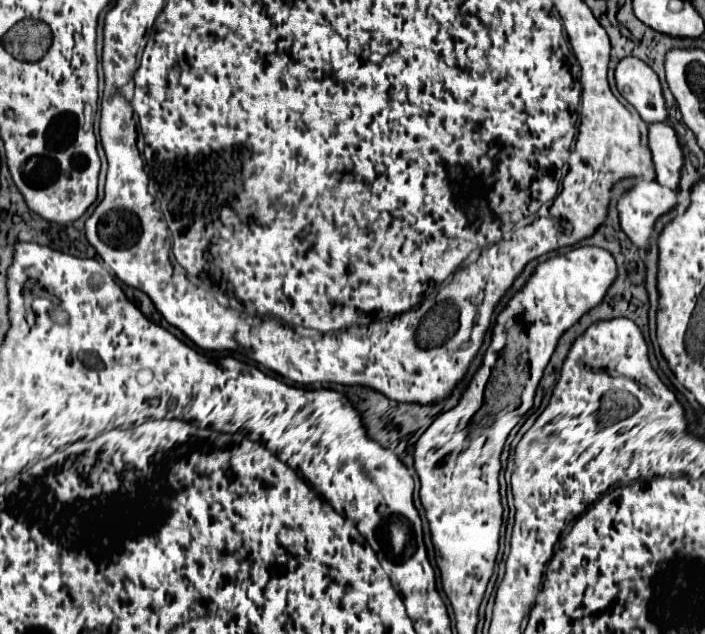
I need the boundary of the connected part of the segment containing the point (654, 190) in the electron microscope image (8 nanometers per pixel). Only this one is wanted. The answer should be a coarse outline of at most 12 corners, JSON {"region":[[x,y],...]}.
{"region":[[652,182],[618,200],[626,236],[650,250],[656,220],[678,206],[676,192]]}

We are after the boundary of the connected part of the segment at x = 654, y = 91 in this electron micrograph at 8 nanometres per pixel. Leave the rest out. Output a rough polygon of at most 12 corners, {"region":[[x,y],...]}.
{"region":[[638,58],[616,66],[620,94],[644,122],[666,122],[668,110],[654,70]]}

